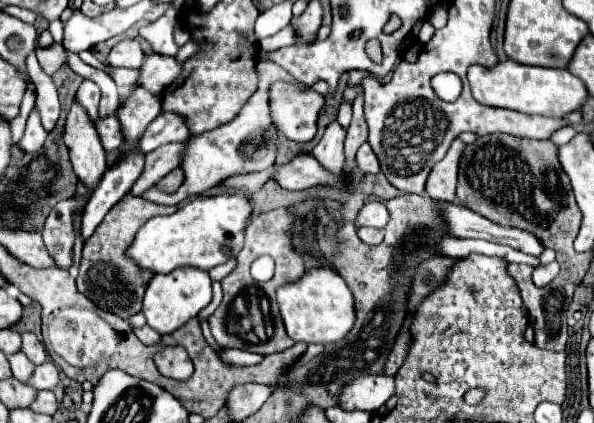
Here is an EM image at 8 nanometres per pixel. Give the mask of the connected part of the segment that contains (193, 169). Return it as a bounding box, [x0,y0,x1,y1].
[142,59,295,205]

